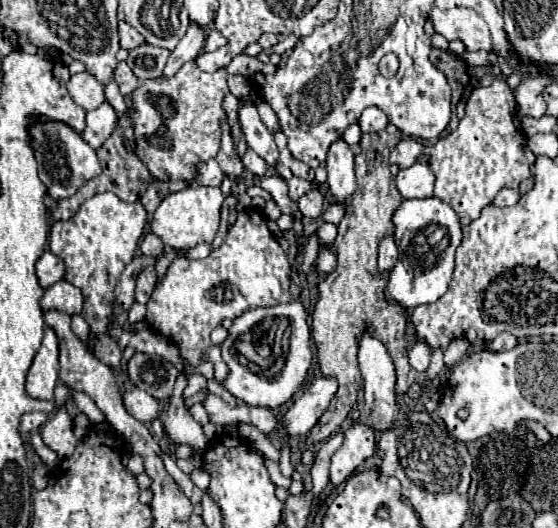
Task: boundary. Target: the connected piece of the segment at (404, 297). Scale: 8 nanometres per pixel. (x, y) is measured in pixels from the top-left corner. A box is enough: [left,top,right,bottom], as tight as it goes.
[387,196,461,308]

